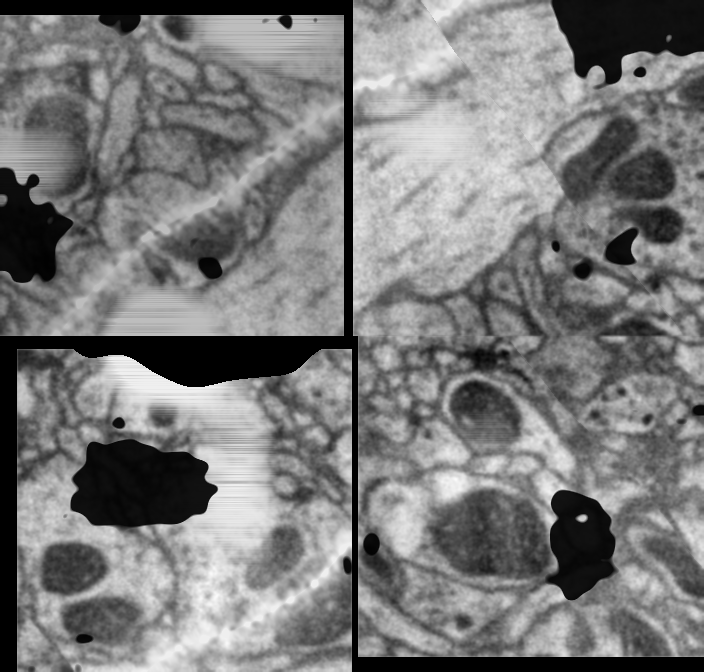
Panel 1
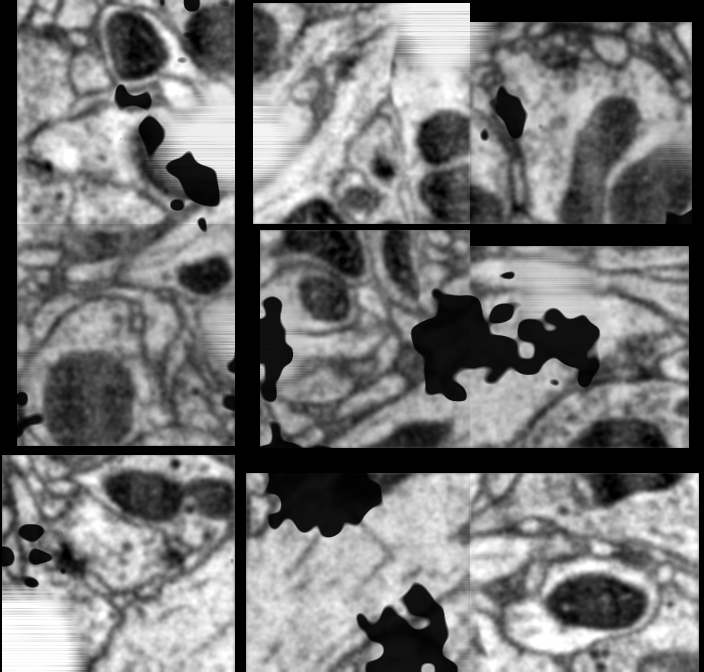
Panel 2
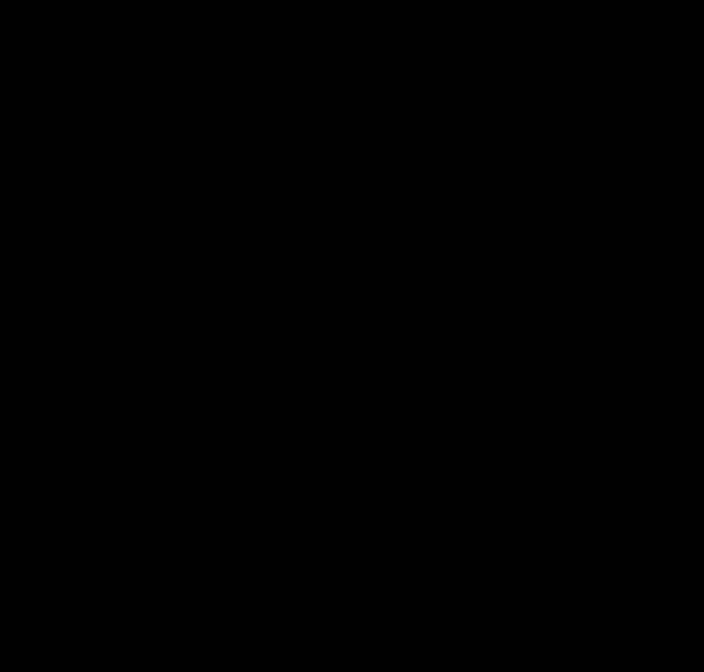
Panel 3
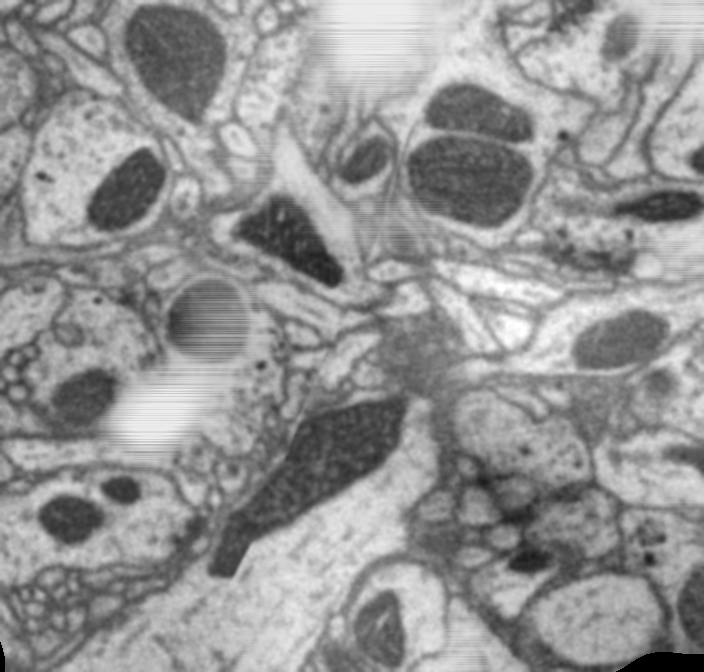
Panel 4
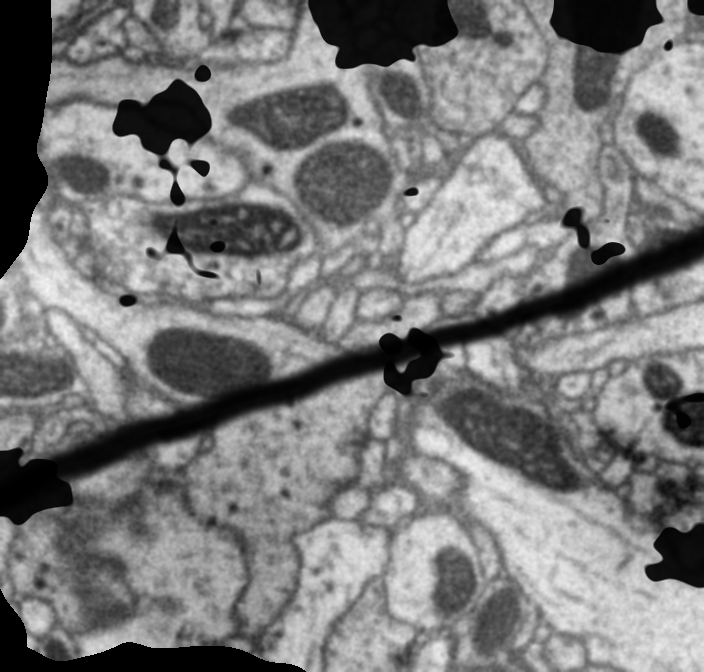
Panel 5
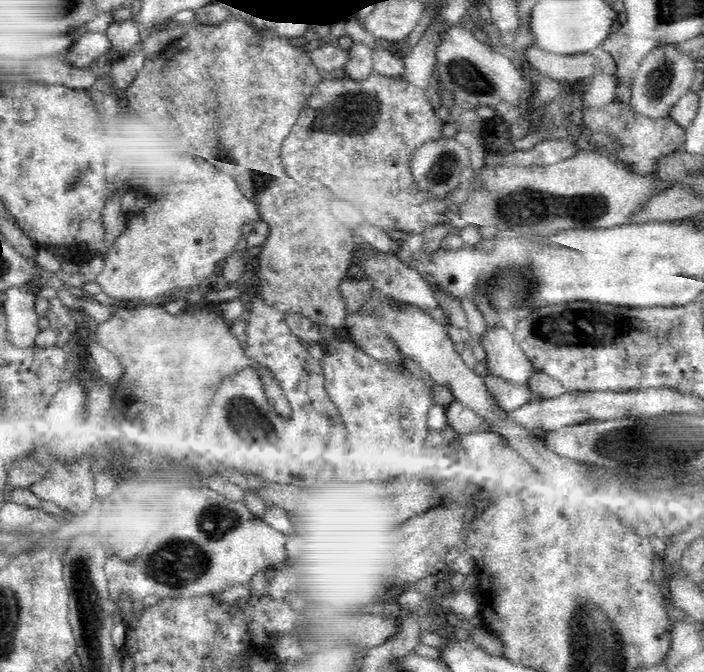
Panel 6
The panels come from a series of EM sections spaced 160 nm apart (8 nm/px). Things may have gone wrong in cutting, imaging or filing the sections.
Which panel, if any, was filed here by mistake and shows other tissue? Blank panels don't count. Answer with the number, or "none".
none

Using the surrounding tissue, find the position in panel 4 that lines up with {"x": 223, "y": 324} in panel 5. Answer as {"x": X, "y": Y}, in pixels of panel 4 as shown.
{"x": 598, "y": 293}

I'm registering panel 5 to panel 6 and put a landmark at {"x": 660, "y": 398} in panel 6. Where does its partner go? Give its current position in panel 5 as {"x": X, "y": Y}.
{"x": 205, "y": 306}

